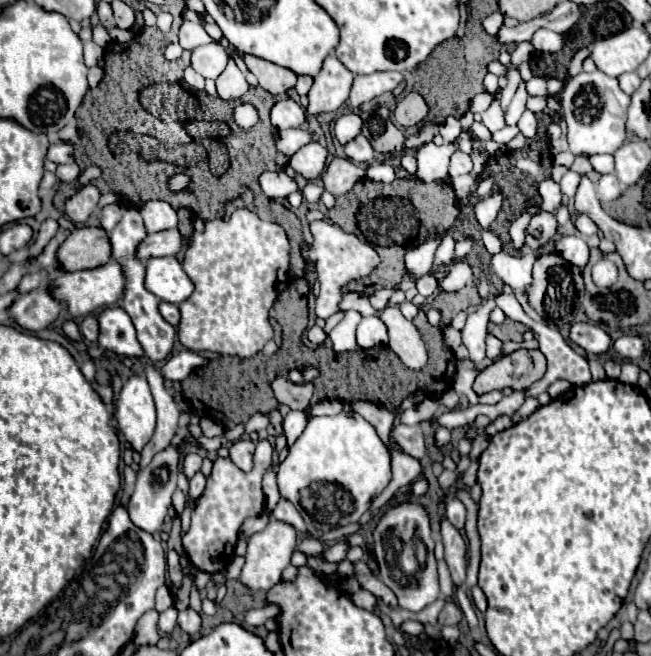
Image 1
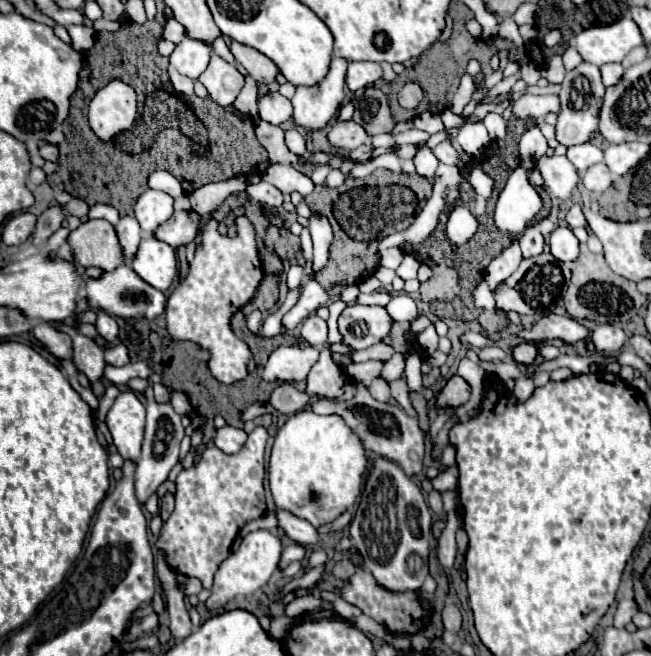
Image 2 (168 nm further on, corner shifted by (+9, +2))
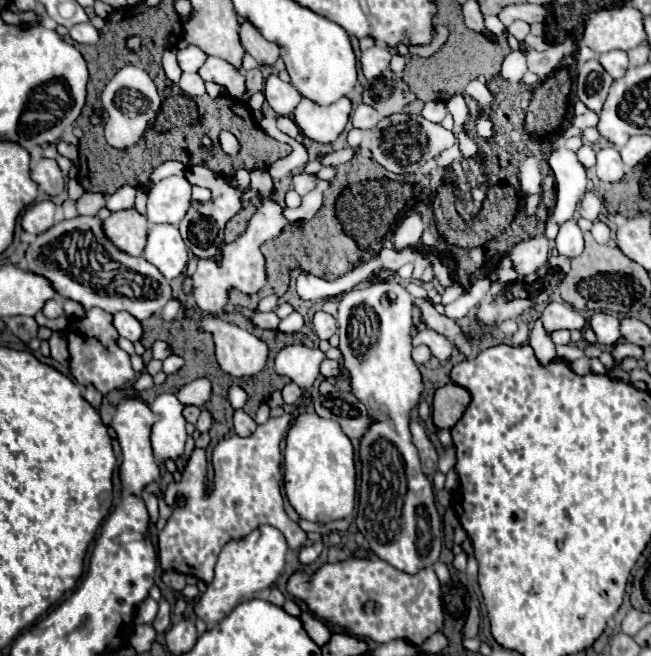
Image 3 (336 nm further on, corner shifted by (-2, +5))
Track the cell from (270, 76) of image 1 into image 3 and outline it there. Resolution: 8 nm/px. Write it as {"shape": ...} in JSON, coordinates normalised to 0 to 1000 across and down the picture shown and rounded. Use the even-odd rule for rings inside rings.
{"shape":[[[375,32],[369,38],[369,63],[372,72],[378,75],[378,81],[384,81],[399,99],[421,99],[421,93],[427,90],[427,69],[409,63],[399,47],[393,41],[387,41],[387,35]]]}

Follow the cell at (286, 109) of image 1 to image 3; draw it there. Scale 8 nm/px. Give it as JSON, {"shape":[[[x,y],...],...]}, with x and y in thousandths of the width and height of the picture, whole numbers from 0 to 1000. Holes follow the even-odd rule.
{"shape":[[[415,114],[409,120],[406,148],[409,148],[412,160],[427,175],[436,175],[436,178],[445,178],[464,151],[464,145],[455,139],[455,133],[449,133],[449,127],[433,123],[427,114]]]}

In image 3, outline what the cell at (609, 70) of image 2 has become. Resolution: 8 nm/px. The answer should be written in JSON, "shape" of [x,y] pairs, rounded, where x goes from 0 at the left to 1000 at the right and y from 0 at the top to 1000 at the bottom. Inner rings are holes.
{"shape":[[[934,78],[934,81],[922,84],[919,93],[934,108],[934,114],[940,114],[943,120],[955,117],[965,105],[965,87],[959,78]]]}

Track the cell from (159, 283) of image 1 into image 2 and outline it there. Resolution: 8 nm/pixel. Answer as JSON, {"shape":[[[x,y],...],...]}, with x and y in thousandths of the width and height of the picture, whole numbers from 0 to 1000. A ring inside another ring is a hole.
{"shape":[[[223,363],[214,372],[210,393],[201,409],[235,439],[257,445],[272,424],[272,390],[260,372]]]}

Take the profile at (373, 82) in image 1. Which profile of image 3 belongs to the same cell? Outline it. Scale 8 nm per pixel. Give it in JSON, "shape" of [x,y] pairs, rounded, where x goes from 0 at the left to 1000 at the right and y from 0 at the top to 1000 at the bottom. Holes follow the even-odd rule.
{"shape":[[[578,66],[578,69],[571,69],[568,75],[562,75],[562,78],[556,81],[556,90],[553,90],[556,108],[559,108],[562,120],[571,123],[571,120],[578,120],[590,105],[596,105],[599,87],[602,87],[602,84],[599,84],[599,75],[596,75],[593,69],[587,69],[587,66]]]}

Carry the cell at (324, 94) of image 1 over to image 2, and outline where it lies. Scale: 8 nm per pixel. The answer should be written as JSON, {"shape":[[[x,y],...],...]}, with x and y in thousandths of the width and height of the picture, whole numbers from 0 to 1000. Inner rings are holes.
{"shape":[[[508,88],[502,116],[487,131],[459,131],[450,146],[450,183],[456,192],[487,198],[496,195],[527,155],[533,91]]]}

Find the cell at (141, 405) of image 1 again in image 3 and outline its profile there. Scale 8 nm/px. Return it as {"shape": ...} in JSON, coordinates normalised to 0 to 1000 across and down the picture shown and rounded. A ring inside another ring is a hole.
{"shape":[[[194,608],[178,620],[178,630],[172,636],[172,651],[181,663],[181,675],[187,684],[187,709],[184,709],[184,733],[194,752],[200,755],[218,755],[221,742],[246,727],[246,712],[237,700],[233,681],[230,681],[230,654],[240,642],[240,633],[230,627],[230,620],[215,608]]]}

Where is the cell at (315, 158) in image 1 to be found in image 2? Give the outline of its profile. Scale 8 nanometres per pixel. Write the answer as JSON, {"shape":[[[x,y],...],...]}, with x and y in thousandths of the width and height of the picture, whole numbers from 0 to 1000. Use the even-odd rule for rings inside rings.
{"shape":[[[441,198],[438,201],[438,220],[456,238],[469,238],[472,235],[472,216],[456,198]]]}

